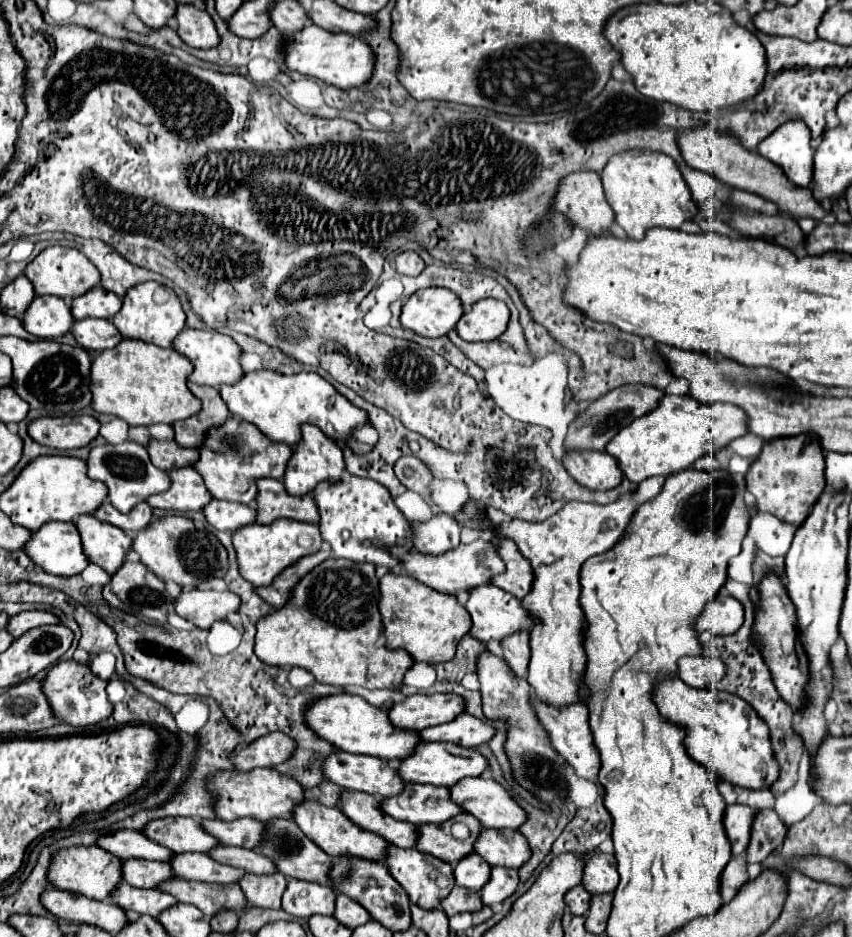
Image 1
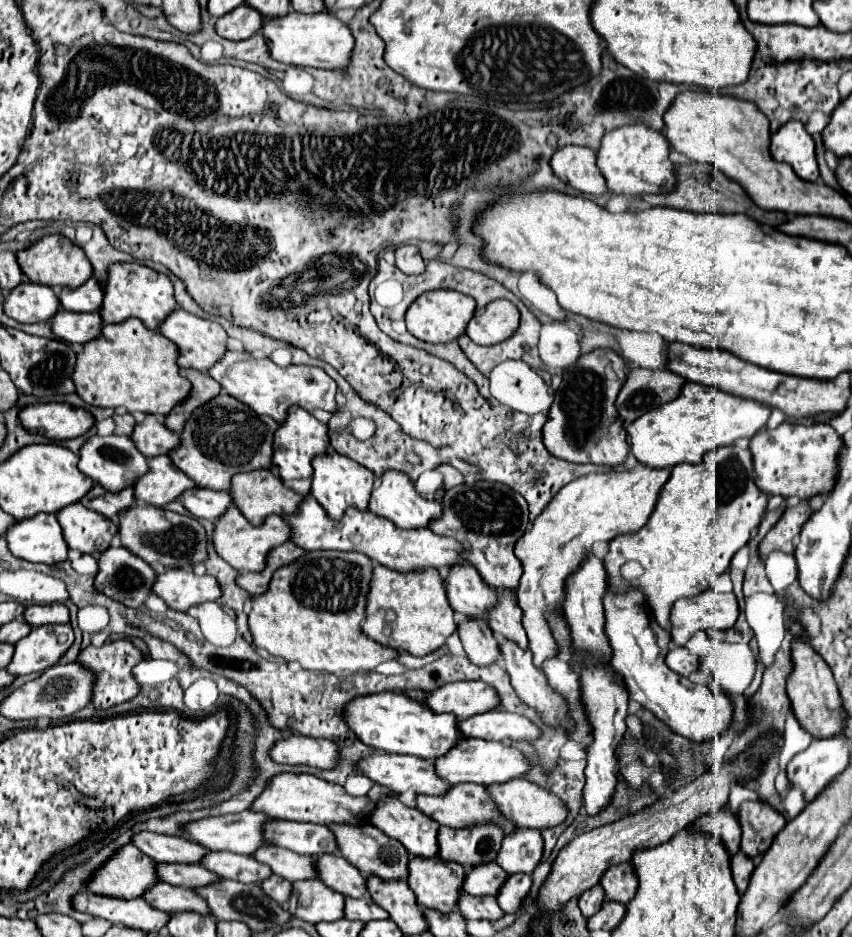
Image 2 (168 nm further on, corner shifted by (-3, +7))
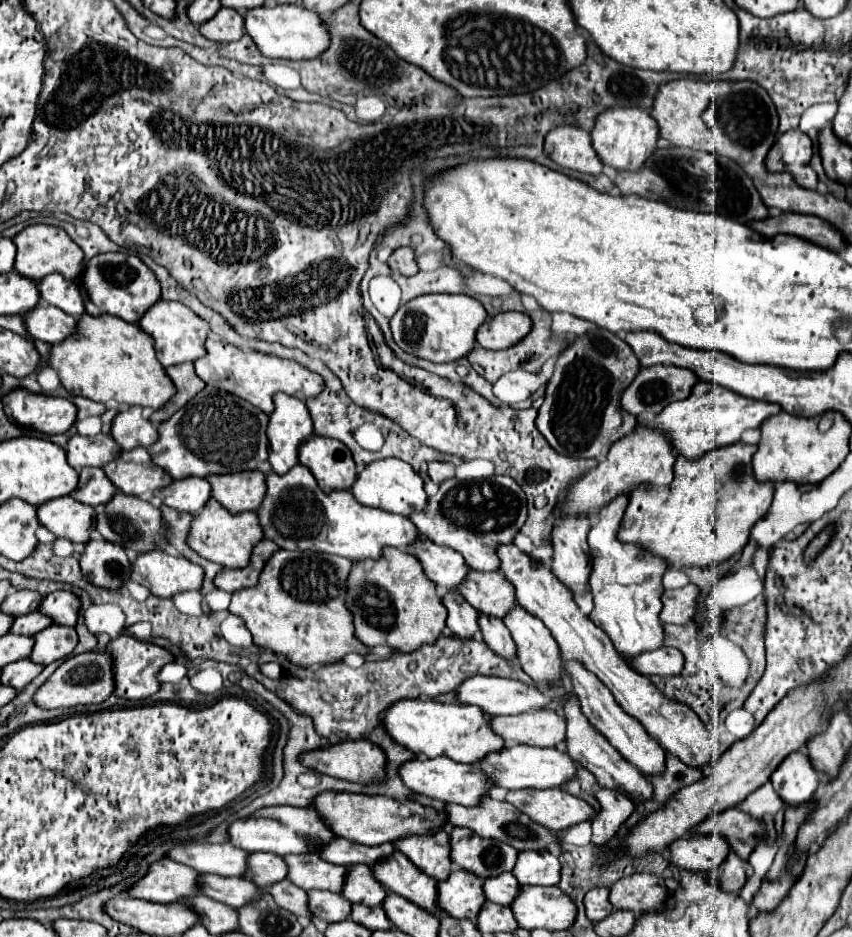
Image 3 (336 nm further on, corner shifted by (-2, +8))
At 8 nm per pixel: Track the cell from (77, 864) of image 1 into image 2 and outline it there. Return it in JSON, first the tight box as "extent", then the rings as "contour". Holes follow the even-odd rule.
{"extent":[88,846,158,898],"contour":[[[124,846],[90,880],[88,890],[112,898],[140,898],[158,882],[156,862],[136,846]]]}

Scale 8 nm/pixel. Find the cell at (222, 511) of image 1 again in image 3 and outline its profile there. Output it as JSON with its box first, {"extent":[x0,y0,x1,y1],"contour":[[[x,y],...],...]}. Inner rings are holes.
{"extent":[155,477,211,515],"contour":[[[189,477],[173,481],[169,487],[157,491],[155,495],[159,495],[165,505],[195,515],[197,511],[201,511],[201,507],[205,507],[205,501],[211,499],[211,485],[205,479]]]}

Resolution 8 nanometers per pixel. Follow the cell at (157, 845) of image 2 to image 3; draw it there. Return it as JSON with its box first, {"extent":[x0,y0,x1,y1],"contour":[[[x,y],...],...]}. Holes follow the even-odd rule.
{"extent":[167,843,247,877],"contour":[[[189,843],[175,845],[167,857],[179,863],[185,863],[201,873],[215,873],[227,877],[243,877],[245,875],[245,859],[247,851],[239,847],[231,847],[229,843]]]}

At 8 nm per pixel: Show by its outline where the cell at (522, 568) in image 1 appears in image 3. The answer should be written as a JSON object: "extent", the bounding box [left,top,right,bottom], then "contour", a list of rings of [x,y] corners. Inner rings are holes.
{"extent":[409,475,527,571],"contour":[[[493,475],[489,479],[459,481],[449,479],[439,485],[439,491],[429,497],[425,511],[409,515],[415,527],[437,545],[455,549],[465,557],[475,571],[499,571],[497,547],[501,543],[513,543],[515,535],[527,521],[527,501],[523,489],[511,477]]]}

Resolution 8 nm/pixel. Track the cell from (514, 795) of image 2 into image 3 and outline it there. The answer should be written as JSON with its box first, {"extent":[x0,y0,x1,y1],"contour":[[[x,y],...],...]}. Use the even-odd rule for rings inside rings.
{"extent":[505,789,593,831],"contour":[[[561,789],[509,791],[505,801],[525,811],[525,815],[533,819],[533,823],[541,823],[551,831],[563,831],[593,817],[593,809],[585,801]]]}

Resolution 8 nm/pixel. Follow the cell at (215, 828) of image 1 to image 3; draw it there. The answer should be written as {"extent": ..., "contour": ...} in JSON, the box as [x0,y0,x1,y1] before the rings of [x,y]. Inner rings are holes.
{"extent":[321,837,393,865],"contour":[[[337,837],[333,839],[333,843],[329,843],[329,847],[325,847],[325,851],[321,851],[321,859],[335,863],[335,865],[355,865],[355,863],[373,865],[375,861],[389,857],[391,853],[393,853],[391,843],[377,845],[377,847],[365,847],[361,843],[353,843],[349,839]]]}

